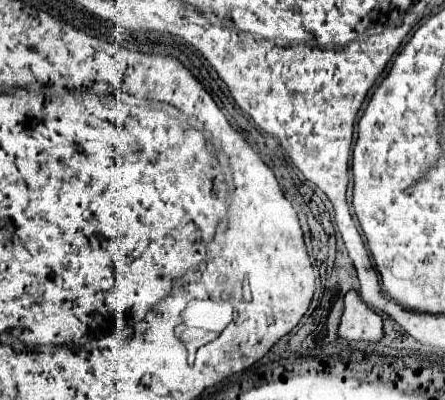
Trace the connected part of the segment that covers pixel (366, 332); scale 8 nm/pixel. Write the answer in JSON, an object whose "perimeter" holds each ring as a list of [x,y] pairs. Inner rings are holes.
{"perimeter":[[[357,292],[345,296],[345,312],[339,324],[339,336],[345,340],[365,340],[377,342],[383,336],[383,320],[371,310]]]}

